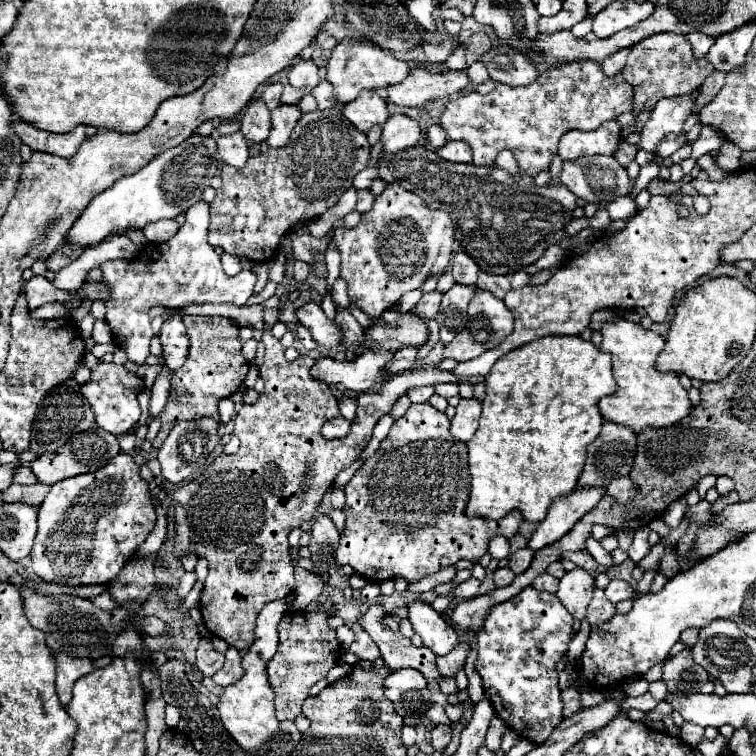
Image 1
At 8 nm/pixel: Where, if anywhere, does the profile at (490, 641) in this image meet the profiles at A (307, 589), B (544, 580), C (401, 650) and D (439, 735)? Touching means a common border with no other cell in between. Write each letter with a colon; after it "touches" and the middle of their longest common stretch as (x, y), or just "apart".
A: apart
B: touches (542, 590)
C: apart
D: apart

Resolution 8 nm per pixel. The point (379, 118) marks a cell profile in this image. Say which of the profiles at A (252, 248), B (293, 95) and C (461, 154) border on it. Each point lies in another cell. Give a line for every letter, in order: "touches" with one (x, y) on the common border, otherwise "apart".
A: touches (350, 122)
B: apart
C: apart

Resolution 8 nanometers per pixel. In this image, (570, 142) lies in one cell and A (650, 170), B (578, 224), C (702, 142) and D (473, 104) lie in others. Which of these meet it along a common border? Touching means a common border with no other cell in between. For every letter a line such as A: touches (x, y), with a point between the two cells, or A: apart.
A: apart
B: apart
C: apart
D: touches (581, 129)

